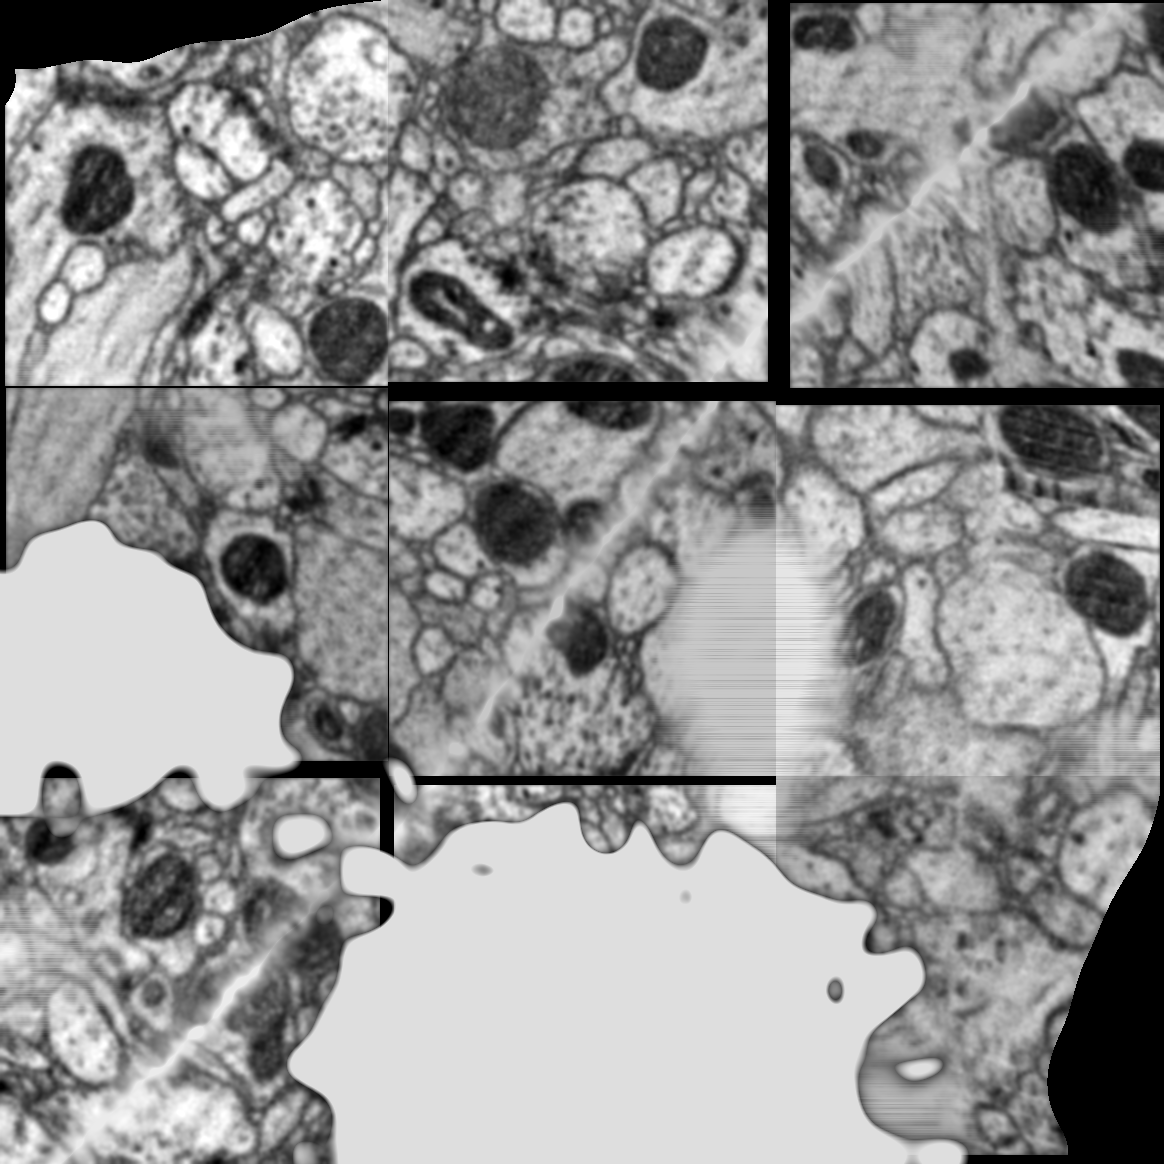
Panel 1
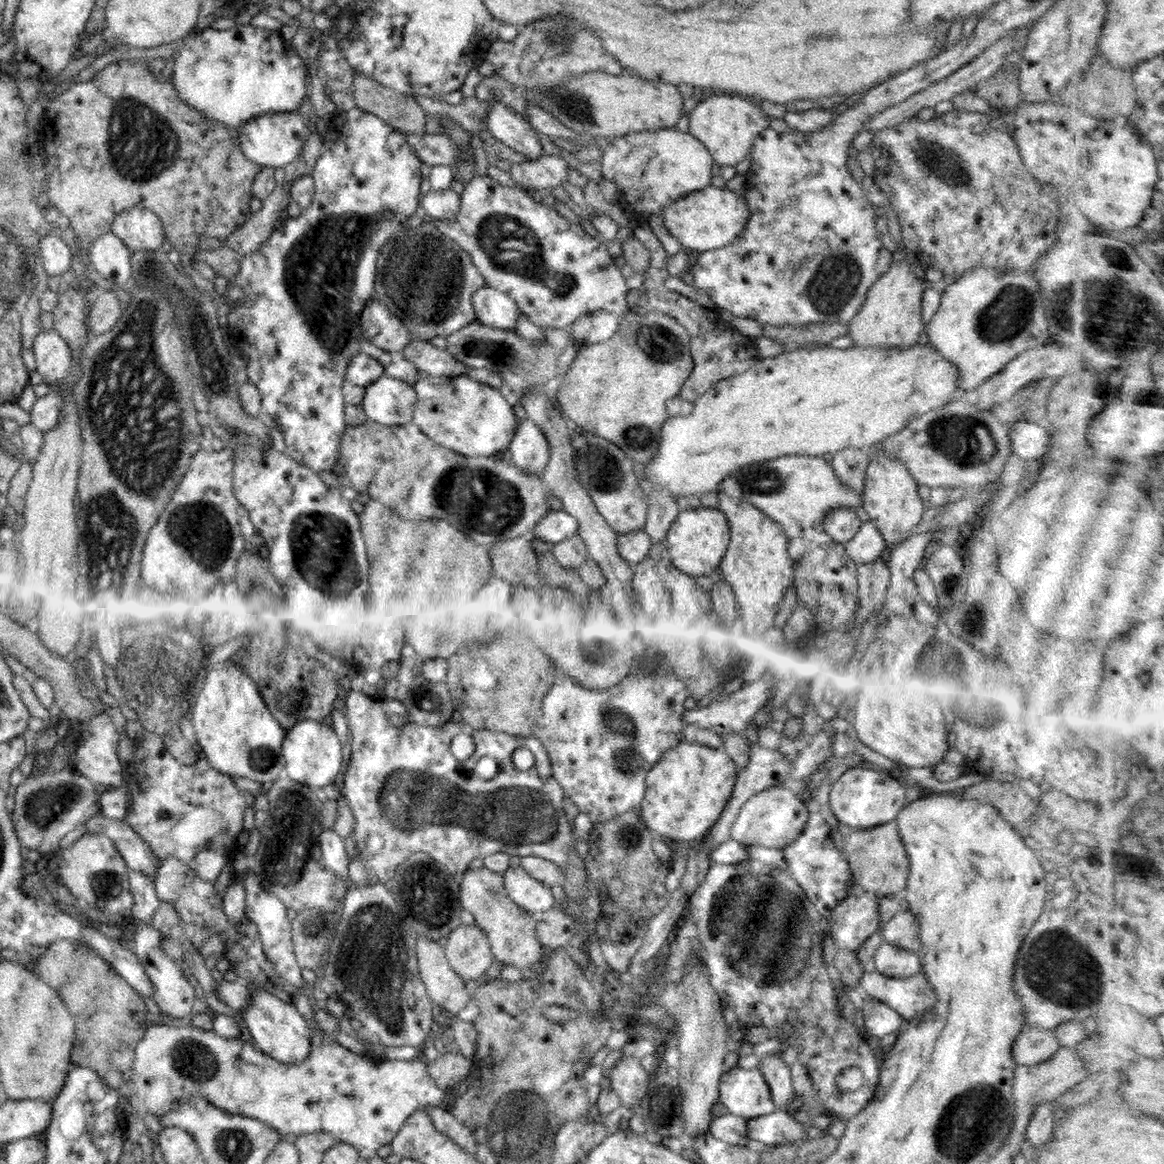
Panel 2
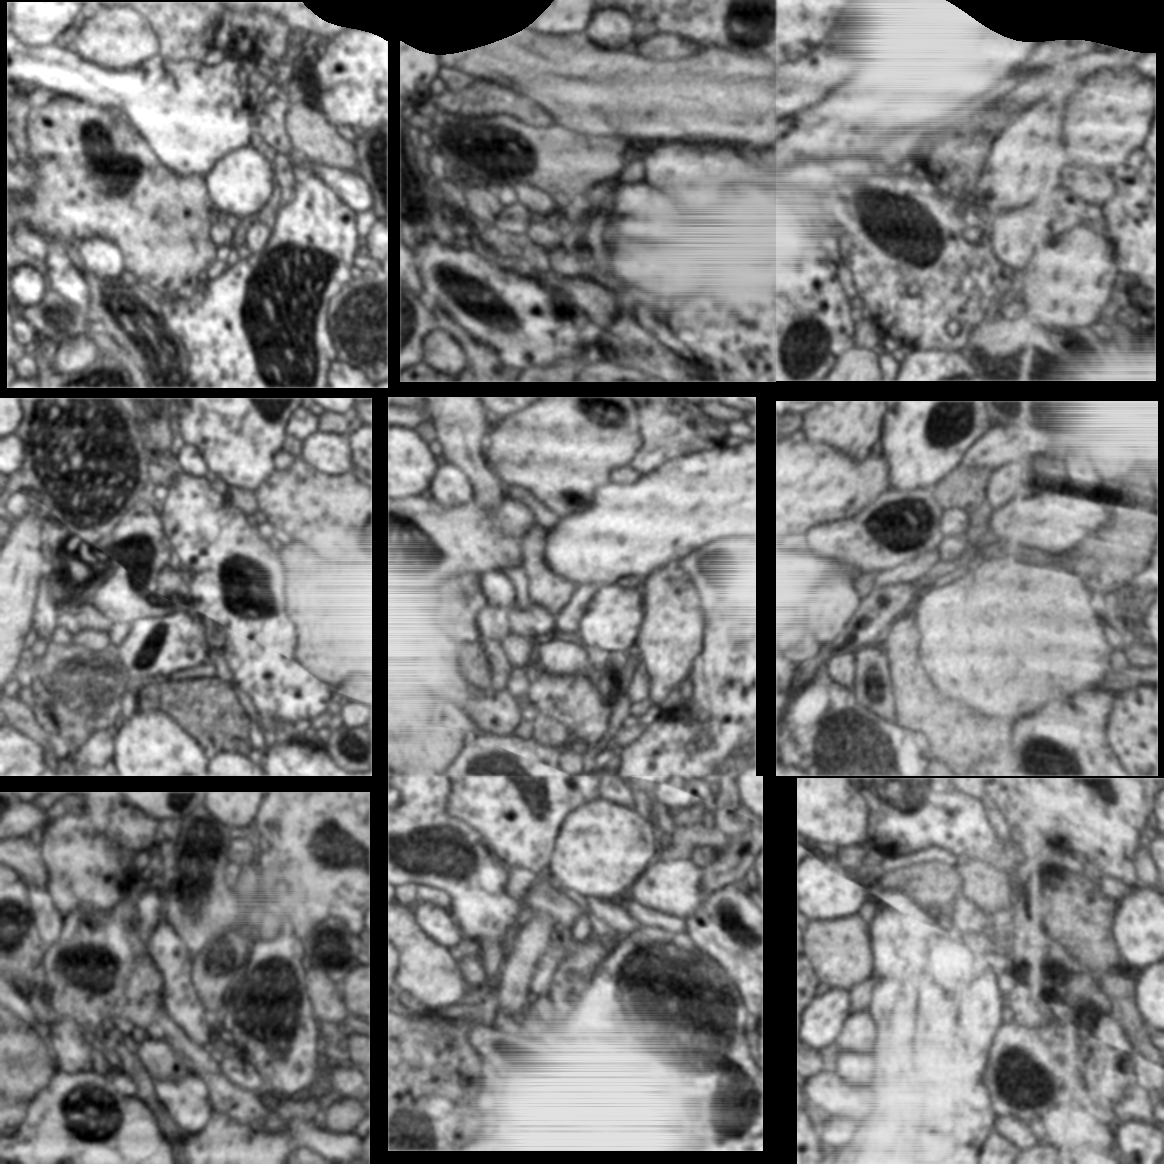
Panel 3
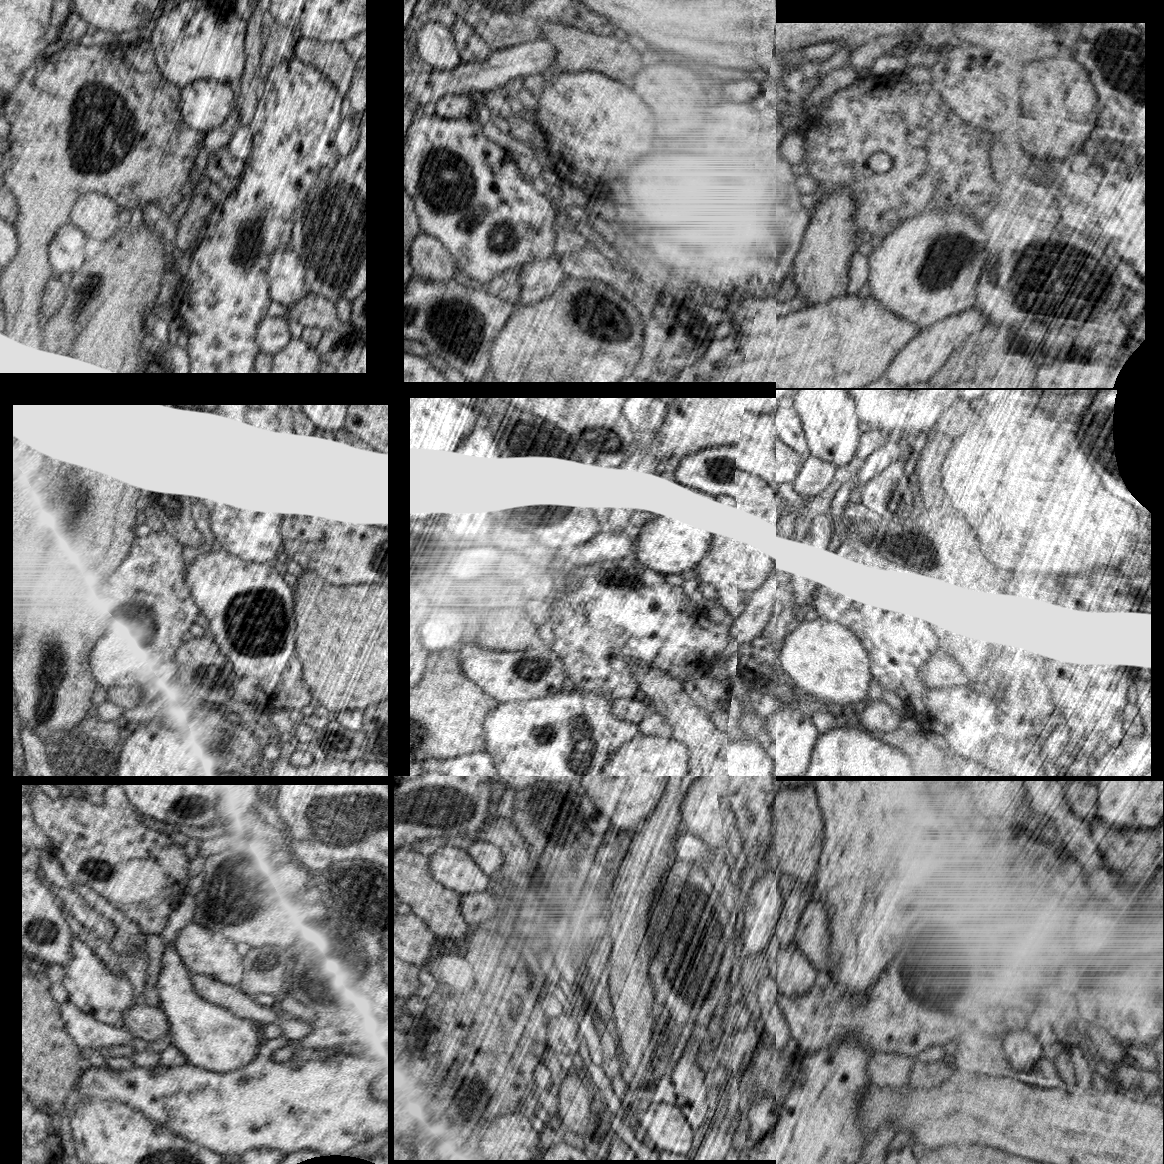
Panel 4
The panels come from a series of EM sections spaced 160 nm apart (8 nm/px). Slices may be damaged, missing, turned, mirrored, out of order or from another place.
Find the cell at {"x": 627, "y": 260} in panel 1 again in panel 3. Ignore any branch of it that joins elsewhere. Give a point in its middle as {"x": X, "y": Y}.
{"x": 644, "y": 213}

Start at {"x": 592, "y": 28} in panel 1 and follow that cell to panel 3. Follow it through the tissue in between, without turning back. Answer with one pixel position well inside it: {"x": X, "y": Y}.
{"x": 609, "y": 27}

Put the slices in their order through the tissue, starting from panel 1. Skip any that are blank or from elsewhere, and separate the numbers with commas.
1, 4, 2, 3

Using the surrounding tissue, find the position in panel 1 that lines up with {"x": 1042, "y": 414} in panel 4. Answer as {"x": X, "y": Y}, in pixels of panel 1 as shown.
{"x": 1025, "y": 561}

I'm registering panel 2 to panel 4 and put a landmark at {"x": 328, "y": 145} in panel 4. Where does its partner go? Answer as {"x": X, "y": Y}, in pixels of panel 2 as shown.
{"x": 413, "y": 199}

